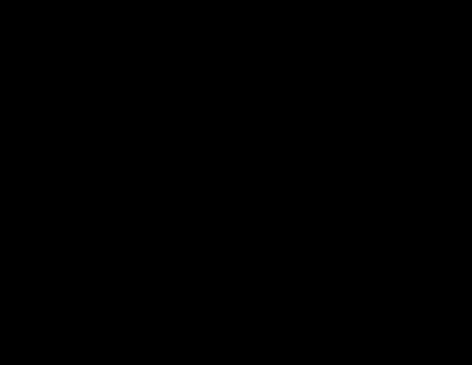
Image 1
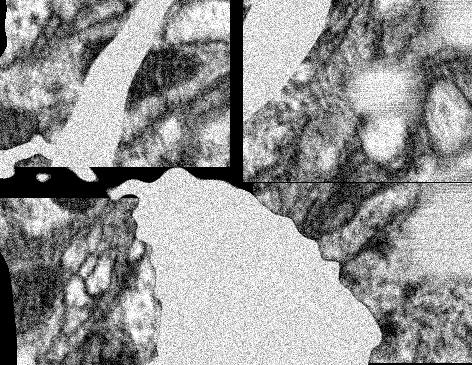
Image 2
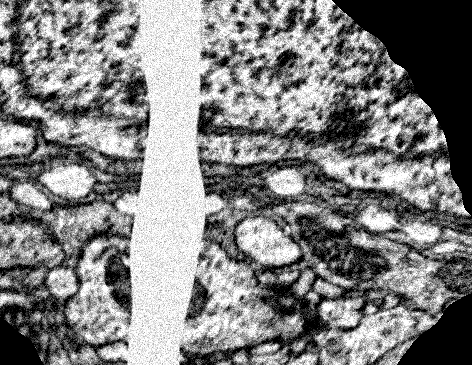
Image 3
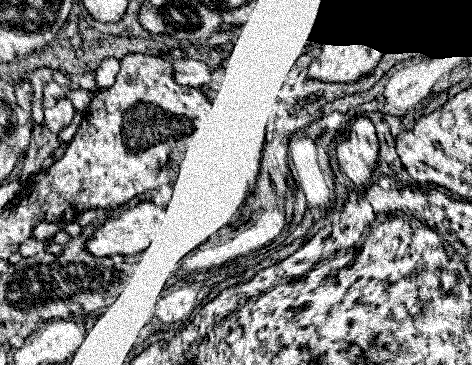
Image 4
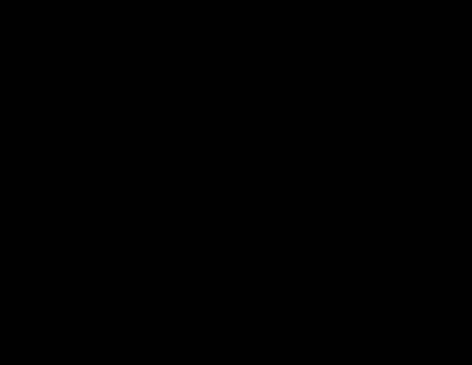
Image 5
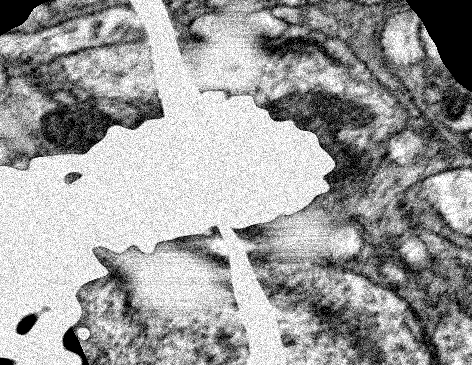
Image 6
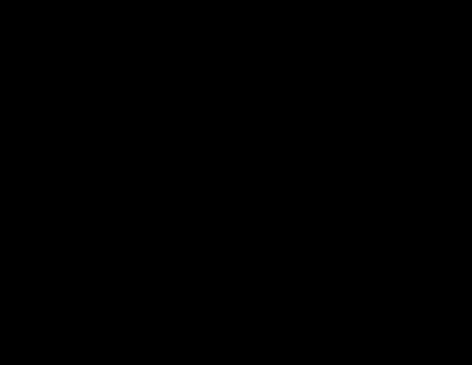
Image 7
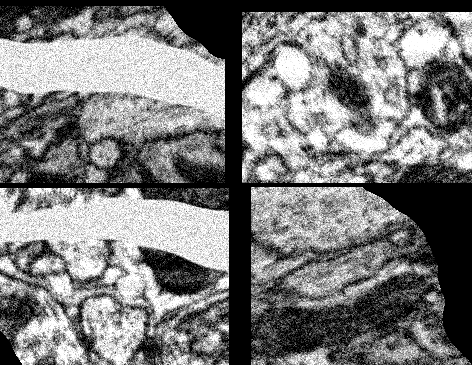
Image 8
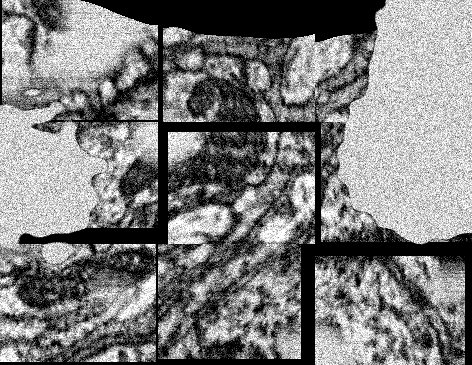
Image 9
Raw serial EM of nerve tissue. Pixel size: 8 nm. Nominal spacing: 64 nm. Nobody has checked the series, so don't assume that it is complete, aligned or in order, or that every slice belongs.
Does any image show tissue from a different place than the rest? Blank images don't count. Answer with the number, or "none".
8

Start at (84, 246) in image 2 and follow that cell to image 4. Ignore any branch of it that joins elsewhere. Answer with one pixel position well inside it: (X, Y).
(23, 93)

